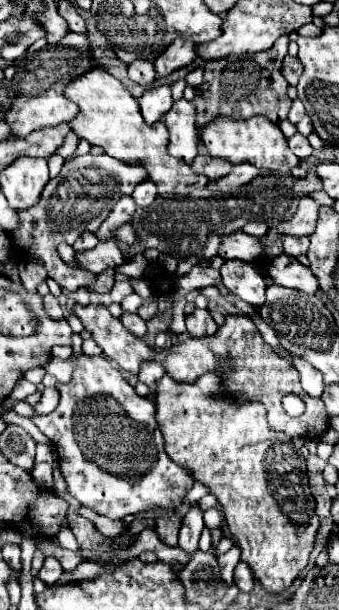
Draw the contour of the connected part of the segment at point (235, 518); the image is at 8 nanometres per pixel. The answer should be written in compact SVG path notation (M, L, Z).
M219 372L205 374L193 384L175 382L171 376L157 380L157 422L165 438L165 452L175 464L187 470L197 482L205 484L217 498L227 530L241 548L241 560L251 568L253 578L271 592L285 592L307 566L313 552L315 536L319 532L319 516L315 514L315 500L309 490L309 482L275 482L289 478L289 472L301 474L305 470L303 456L297 452L291 438L273 432L267 426L265 408L259 402L235 404L229 396L221 394L223 384Z

